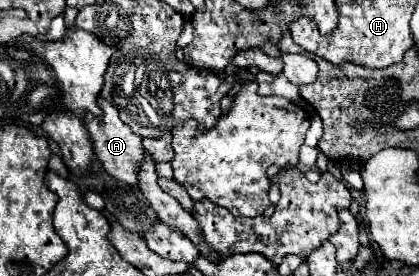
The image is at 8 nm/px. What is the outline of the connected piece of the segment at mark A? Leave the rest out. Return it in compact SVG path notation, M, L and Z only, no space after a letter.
M100 96L100 100L98 100L98 104L100 104L100 108L102 108L102 112L104 112L104 114L102 114L102 124L100 124L98 118L92 116L92 114L86 114L86 116L84 116L84 126L86 126L88 134L90 134L94 154L96 154L96 158L102 162L104 170L106 170L110 176L114 176L114 178L118 178L118 180L122 180L122 182L128 182L130 186L136 186L136 170L140 168L140 160L144 158L142 138L136 136L136 134L120 120L118 110L116 110L110 102L106 102L102 96Z

